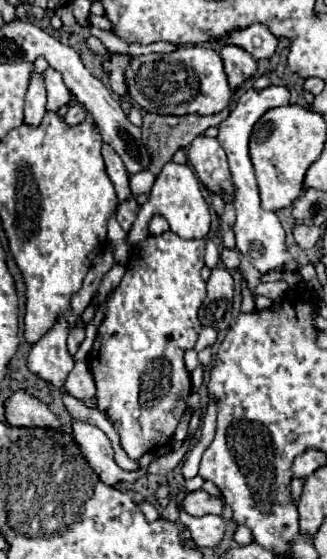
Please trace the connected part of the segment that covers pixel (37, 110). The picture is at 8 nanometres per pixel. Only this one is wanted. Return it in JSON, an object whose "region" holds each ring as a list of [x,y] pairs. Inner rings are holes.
{"region":[[[38,57],[34,61],[34,71],[30,77],[26,105],[24,105],[24,123],[28,125],[38,125],[46,113],[46,87],[44,87],[46,69],[48,69],[48,63],[44,61],[44,57]]]}

